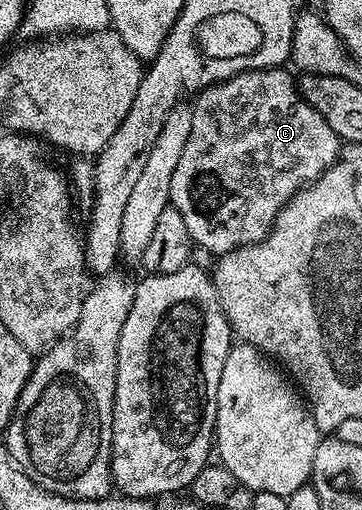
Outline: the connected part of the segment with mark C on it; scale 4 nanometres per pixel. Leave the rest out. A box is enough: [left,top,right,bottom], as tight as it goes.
[169,67,343,254]

